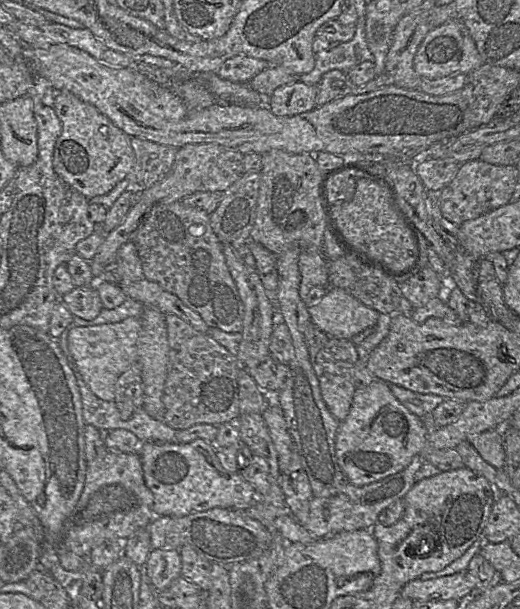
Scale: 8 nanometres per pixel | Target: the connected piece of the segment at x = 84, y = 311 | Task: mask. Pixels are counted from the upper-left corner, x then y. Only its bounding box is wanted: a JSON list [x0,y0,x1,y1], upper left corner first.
[60,287,104,321]

